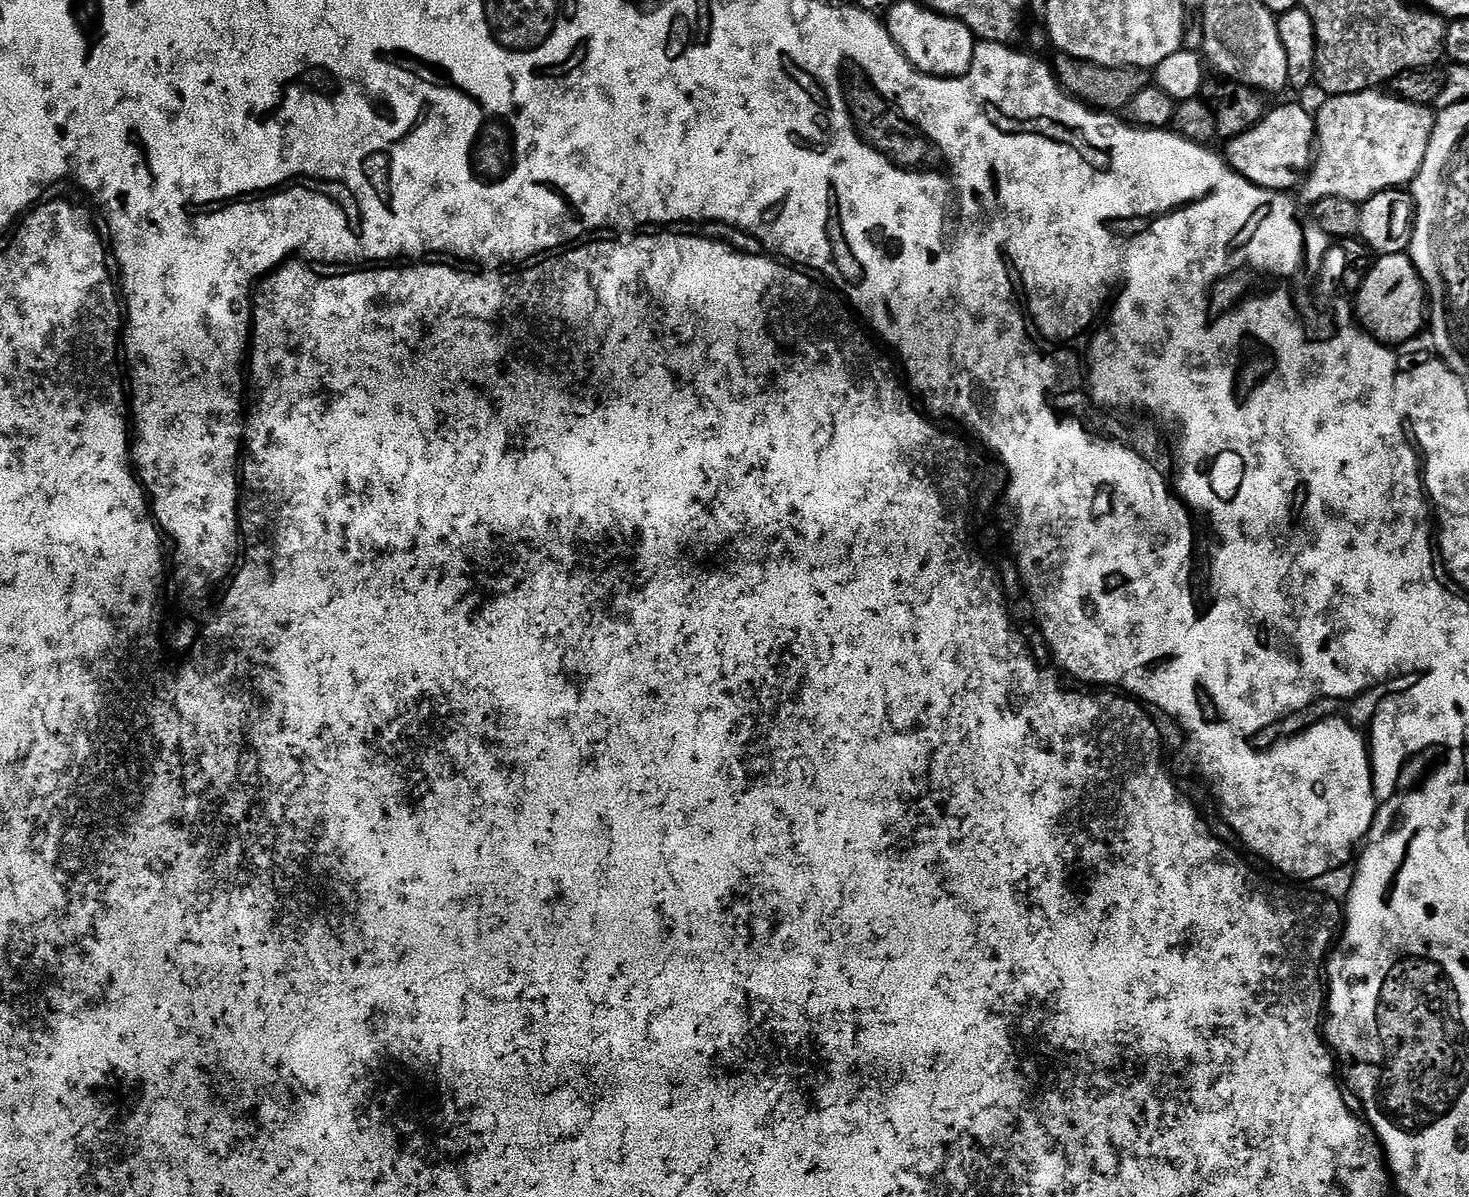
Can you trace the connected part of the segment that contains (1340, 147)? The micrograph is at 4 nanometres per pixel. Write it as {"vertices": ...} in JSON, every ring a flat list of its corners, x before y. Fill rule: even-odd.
{"vertices":[[1355,92,1330,96,1323,101,1320,113,1317,111,1314,116,1314,159,1299,189,1305,205,1314,205,1324,198,1348,200,1359,205,1379,192,1411,185,1422,166,1434,116,1423,104,1410,104,1383,92]]}

